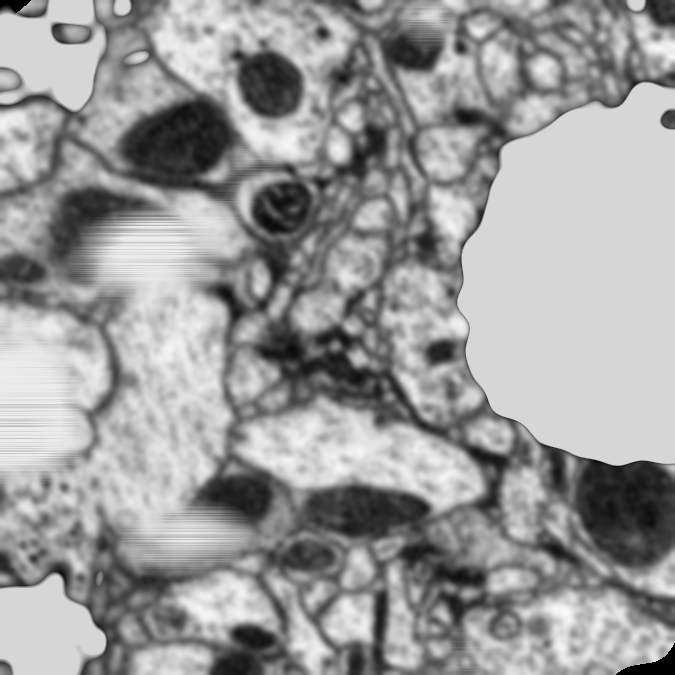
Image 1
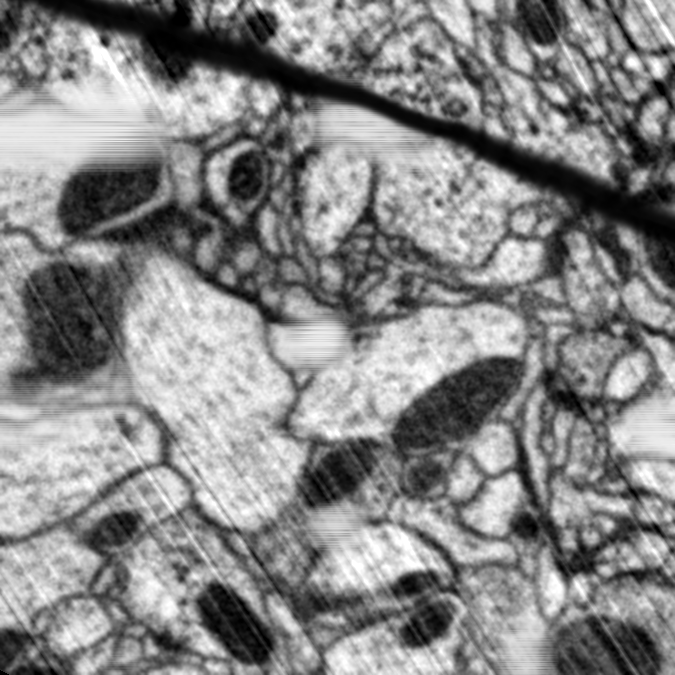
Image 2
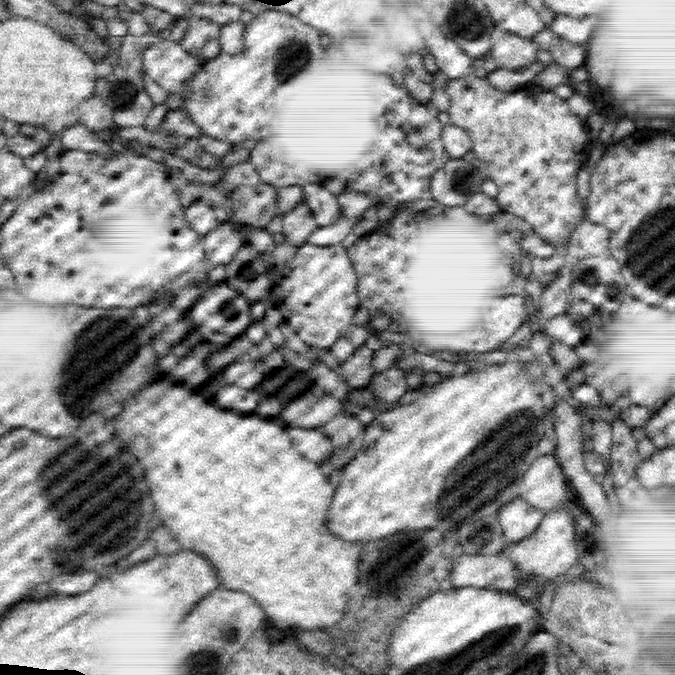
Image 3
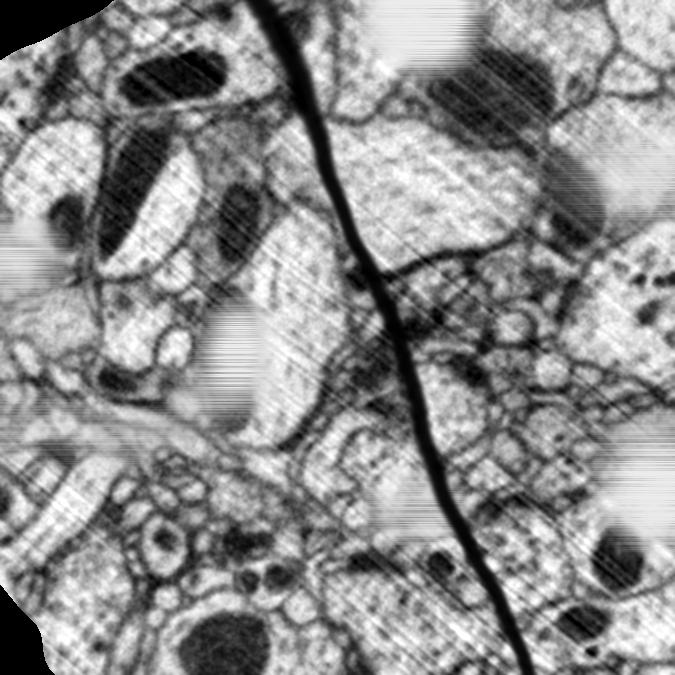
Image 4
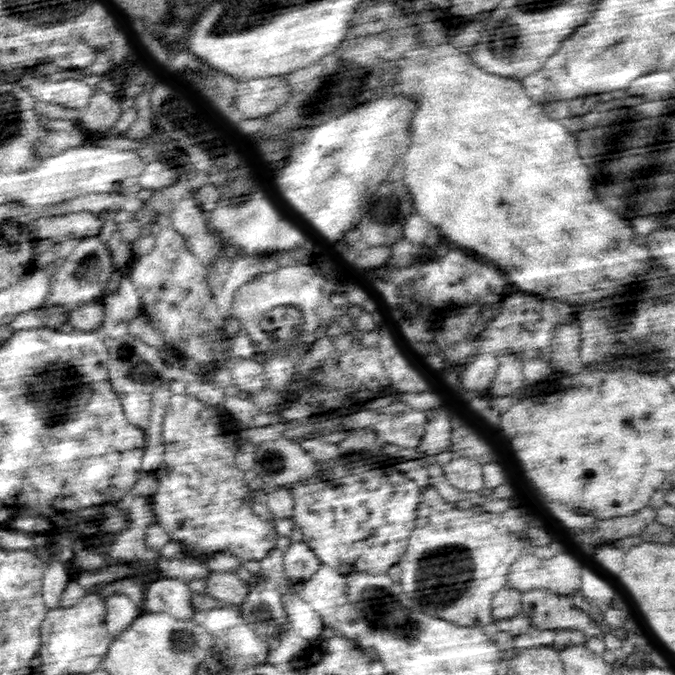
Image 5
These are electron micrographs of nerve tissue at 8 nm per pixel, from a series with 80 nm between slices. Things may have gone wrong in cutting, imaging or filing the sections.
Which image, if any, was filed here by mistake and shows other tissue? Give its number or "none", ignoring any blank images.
none

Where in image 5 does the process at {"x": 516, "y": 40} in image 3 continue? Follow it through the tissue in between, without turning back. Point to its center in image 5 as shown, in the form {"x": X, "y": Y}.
{"x": 225, "y": 586}

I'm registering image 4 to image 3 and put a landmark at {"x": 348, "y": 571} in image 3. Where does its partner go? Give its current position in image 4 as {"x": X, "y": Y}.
{"x": 269, "y": 196}

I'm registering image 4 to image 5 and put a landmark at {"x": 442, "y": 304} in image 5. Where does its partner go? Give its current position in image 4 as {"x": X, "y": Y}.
{"x": 431, "y": 318}

